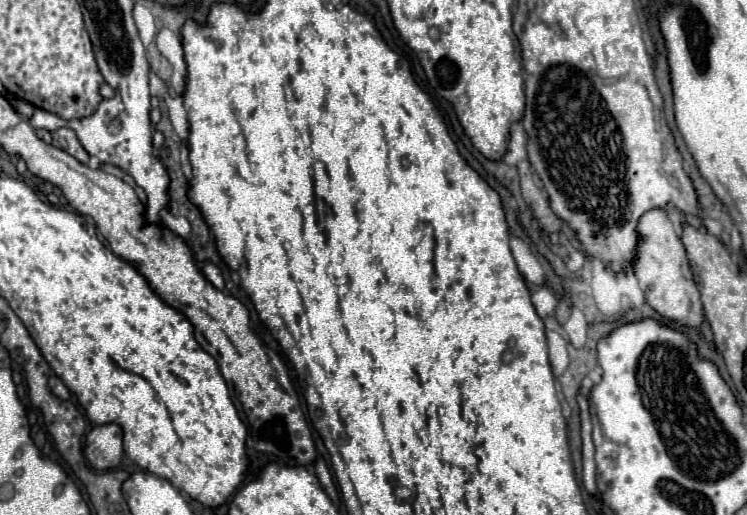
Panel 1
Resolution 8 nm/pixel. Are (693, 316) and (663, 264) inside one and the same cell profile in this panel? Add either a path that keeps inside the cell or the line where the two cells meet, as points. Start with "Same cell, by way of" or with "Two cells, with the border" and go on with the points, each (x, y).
Same cell, by way of (688, 319)

